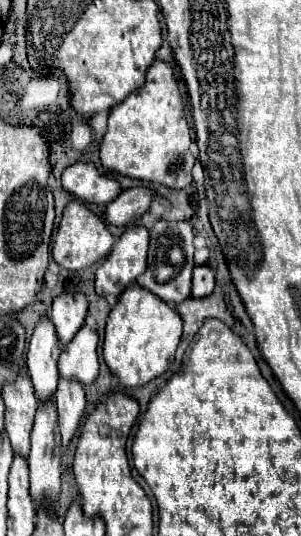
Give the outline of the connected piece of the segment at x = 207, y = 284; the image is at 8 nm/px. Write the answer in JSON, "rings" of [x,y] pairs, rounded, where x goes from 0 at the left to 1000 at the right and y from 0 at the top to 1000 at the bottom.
{"rings":[[[654,496],[641,504],[641,537],[635,537],[635,552],[641,556],[681,556],[688,549],[708,545],[714,534],[714,511],[694,496]]]}

